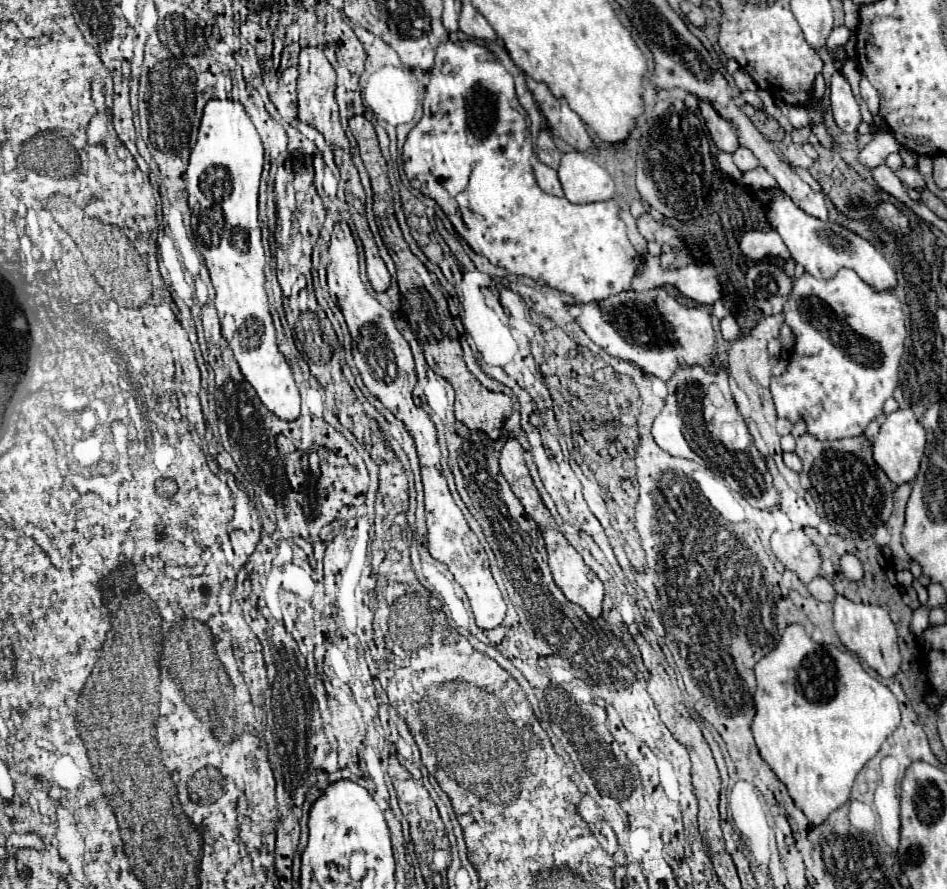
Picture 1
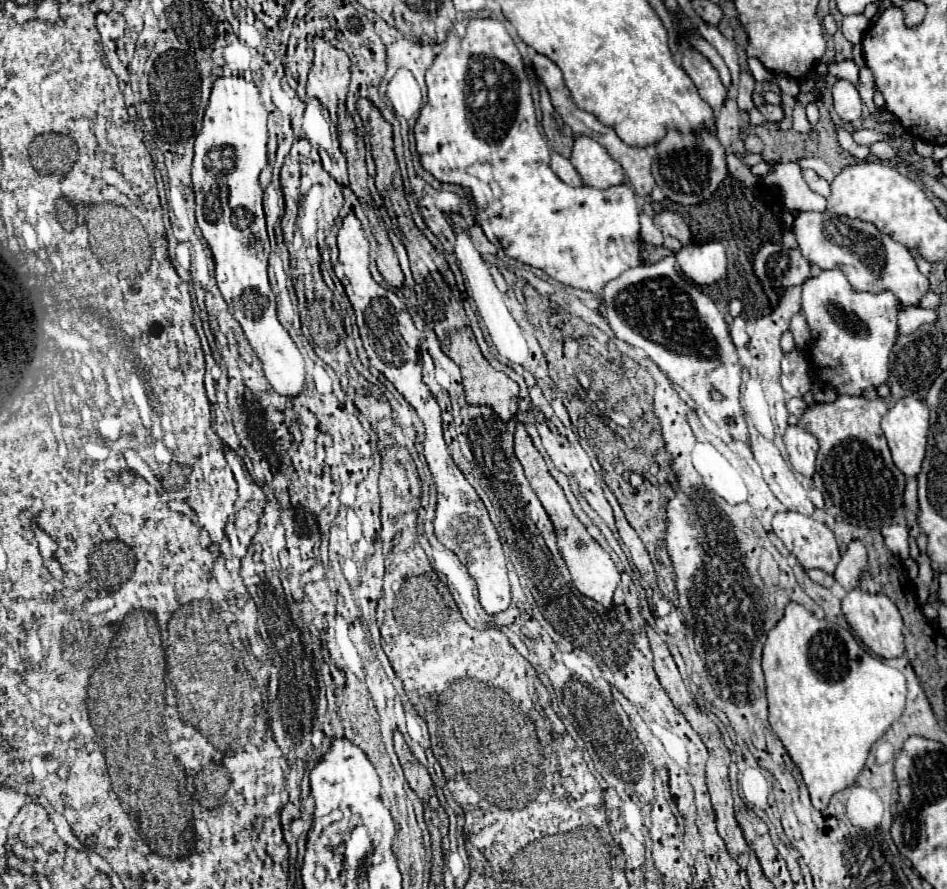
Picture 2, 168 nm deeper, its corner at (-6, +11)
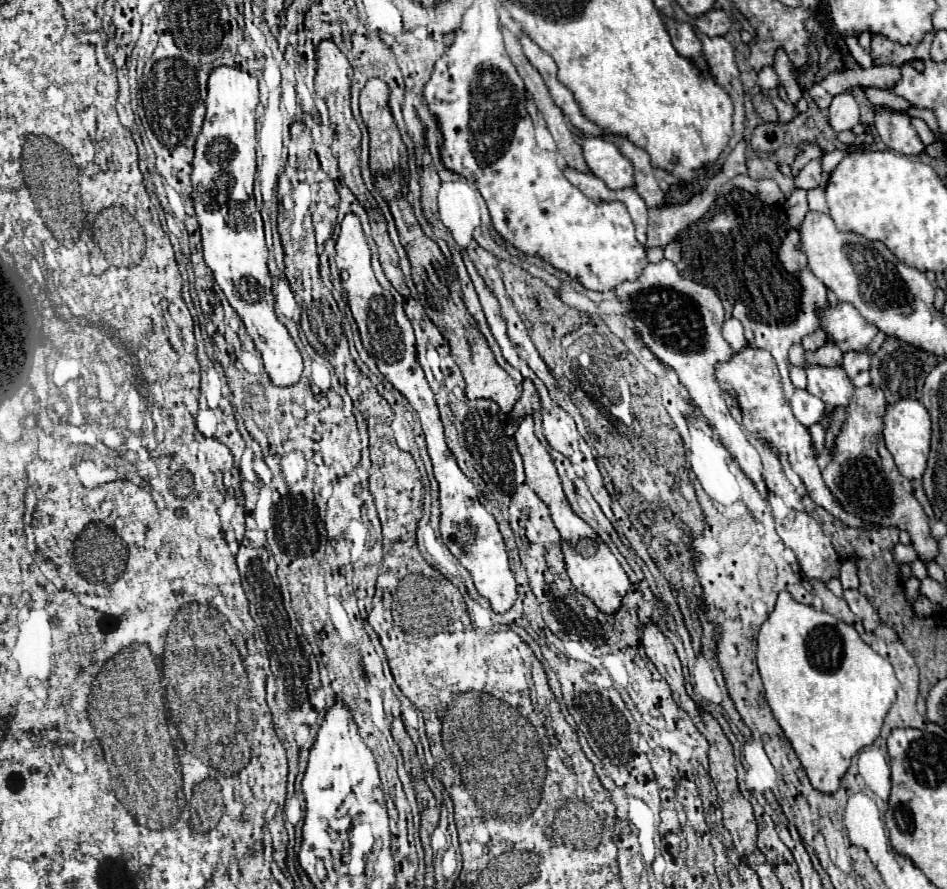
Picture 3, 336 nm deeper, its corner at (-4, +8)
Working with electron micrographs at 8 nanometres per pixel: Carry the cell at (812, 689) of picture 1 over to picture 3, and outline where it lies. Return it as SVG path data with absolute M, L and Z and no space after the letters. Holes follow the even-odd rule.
M782 591L782 593L778 595L778 601L776 601L774 611L770 613L770 617L766 619L766 623L762 625L762 629L760 629L760 633L758 633L758 669L760 669L760 677L762 677L762 683L764 683L764 689L766 689L766 701L768 701L770 709L772 709L772 715L774 715L774 719L778 721L778 725L782 727L782 731L784 731L784 735L788 737L790 745L794 747L794 751L796 751L796 755L798 755L798 759L800 759L800 763L802 763L802 767L804 767L804 771L806 771L806 775L808 775L812 787L814 787L816 791L824 793L824 795L836 793L838 787L840 787L842 777L846 775L846 771L848 771L848 767L850 767L852 757L854 757L858 751L862 751L864 747L868 747L868 745L872 745L872 743L876 741L876 737L880 735L880 729L882 729L882 721L884 721L886 713L890 711L890 707L892 707L894 701L896 701L896 693L898 693L898 689L900 689L900 681L898 681L896 675L894 675L894 667L892 667L886 659L882 659L878 653L874 653L874 651L860 639L860 635L856 633L856 629L854 629L852 625L846 625L844 621L838 621L836 617L832 617L832 615L826 613L826 611L814 611L810 605L796 603L796 601L790 597L790 593Z

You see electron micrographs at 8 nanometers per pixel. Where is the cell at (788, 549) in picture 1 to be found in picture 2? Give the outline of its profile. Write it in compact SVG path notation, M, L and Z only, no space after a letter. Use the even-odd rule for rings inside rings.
M780 512L772 520L772 530L806 570L818 568L818 570L824 570L828 574L834 574L834 570L840 562L840 552L838 552L836 538L826 524L822 524L810 516L804 516L800 512Z

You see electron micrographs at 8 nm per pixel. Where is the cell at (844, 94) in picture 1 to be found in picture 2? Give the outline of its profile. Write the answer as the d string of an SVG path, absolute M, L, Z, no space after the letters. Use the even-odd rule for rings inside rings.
M838 80L832 88L834 108L844 122L856 122L862 118L862 100L854 84L846 80Z

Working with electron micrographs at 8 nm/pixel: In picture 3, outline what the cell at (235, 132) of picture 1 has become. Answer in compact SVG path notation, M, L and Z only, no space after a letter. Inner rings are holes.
M216 67L208 79L208 97L206 97L206 119L202 131L194 145L194 161L192 161L192 201L196 209L196 217L202 233L202 251L204 261L212 269L216 283L224 291L232 309L240 315L246 325L248 335L252 337L256 351L264 359L264 369L274 385L292 387L300 381L302 375L302 355L292 341L286 327L274 315L274 297L272 297L272 281L266 267L268 249L264 243L264 227L260 211L254 205L252 185L256 173L256 107L258 107L258 81L234 67Z

